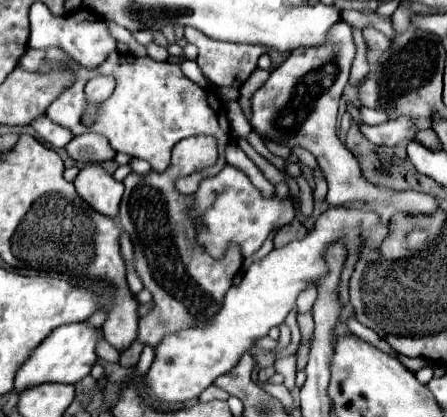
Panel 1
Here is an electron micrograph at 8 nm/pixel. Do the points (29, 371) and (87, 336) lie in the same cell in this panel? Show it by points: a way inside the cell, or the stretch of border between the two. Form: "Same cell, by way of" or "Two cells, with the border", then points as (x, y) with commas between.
Same cell, by way of (35, 374), (54, 356)

